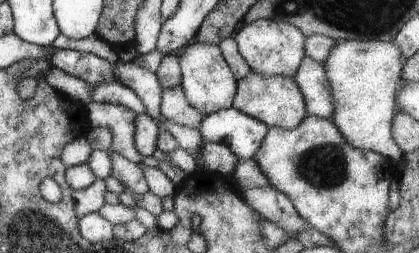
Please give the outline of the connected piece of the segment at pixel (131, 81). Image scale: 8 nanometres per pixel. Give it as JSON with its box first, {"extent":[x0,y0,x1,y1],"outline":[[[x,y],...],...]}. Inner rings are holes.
{"extent":[111,60,162,124],"outline":[[[111,60],[117,68],[119,83],[129,87],[139,97],[140,108],[149,115],[156,124],[160,116],[159,103],[162,88],[160,87],[156,74],[149,69],[141,68],[139,65],[128,61]]]}

